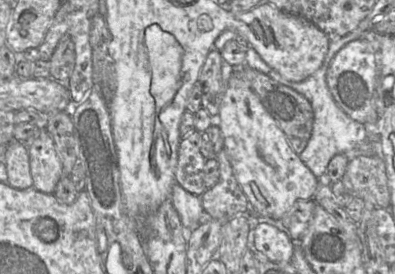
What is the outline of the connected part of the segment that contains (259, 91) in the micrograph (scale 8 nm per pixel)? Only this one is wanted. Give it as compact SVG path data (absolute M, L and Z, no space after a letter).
M246 64L233 68L233 73L239 74L243 80L246 80L248 86L278 123L294 152L300 155L307 146L313 128L314 113L310 102L292 88L276 82L268 75L252 69Z

